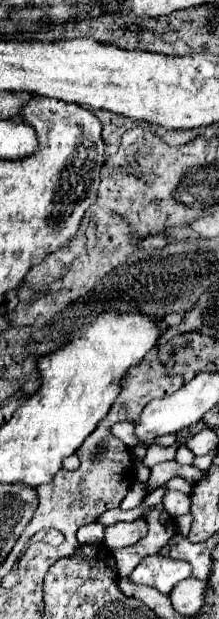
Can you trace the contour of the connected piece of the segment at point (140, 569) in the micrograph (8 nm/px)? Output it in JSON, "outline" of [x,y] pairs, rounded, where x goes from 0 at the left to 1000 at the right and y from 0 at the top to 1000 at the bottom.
{"outline":[[[708,897],[708,900],[653,903],[598,926],[598,935],[616,942],[708,948],[744,961],[772,961],[799,942],[817,942],[826,935],[854,935],[863,929],[872,929],[872,913],[836,906],[799,906],[781,900]]]}

